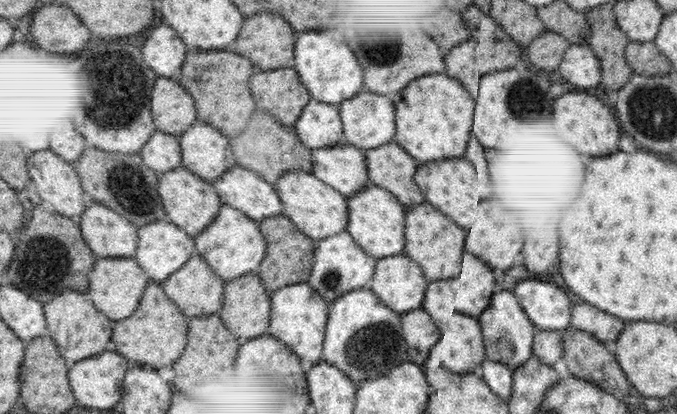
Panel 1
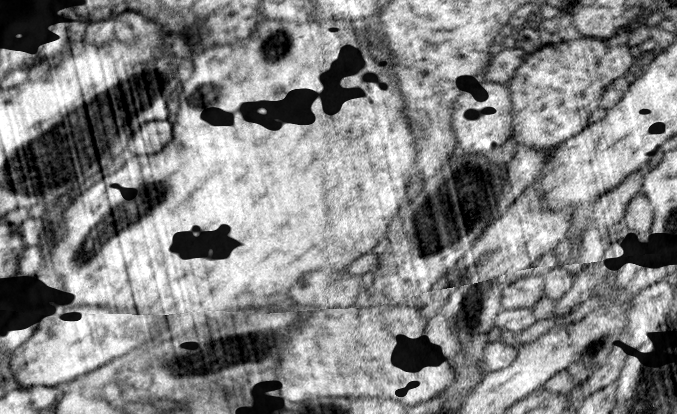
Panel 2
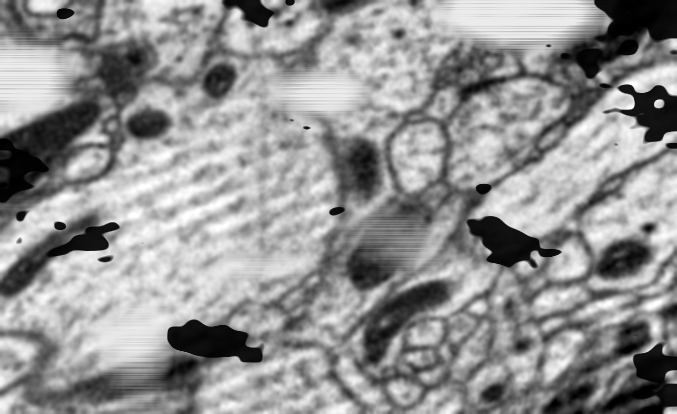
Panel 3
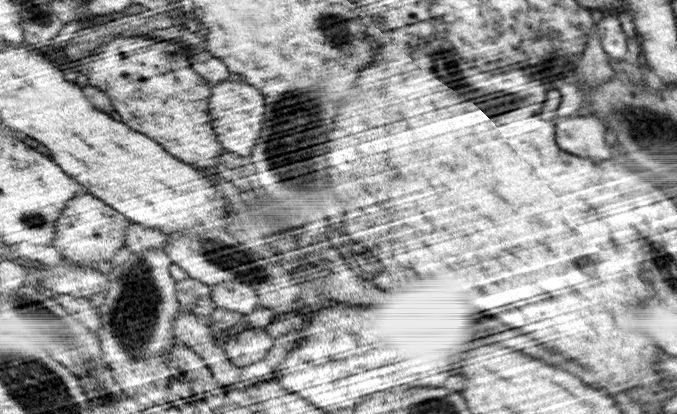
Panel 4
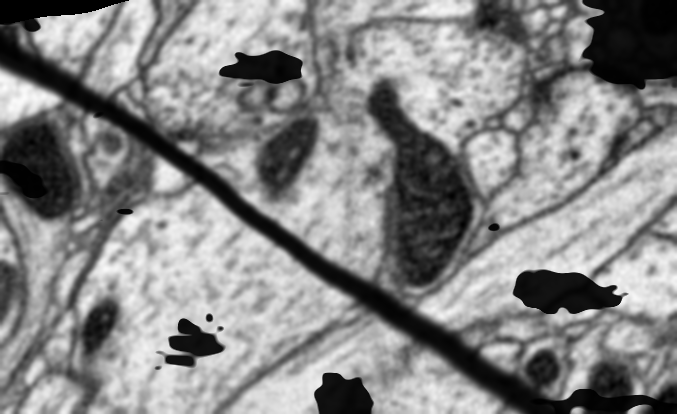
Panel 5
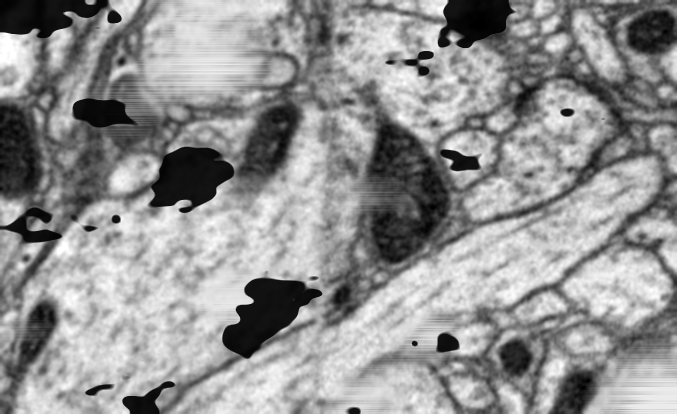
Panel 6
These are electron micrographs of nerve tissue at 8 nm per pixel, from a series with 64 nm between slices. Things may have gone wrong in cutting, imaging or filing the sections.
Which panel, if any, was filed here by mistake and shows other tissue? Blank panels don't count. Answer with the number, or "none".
1

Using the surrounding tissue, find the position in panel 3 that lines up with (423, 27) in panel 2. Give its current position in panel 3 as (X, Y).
(365, 60)

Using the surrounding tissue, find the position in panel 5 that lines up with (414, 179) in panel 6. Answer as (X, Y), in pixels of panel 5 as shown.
(435, 188)

